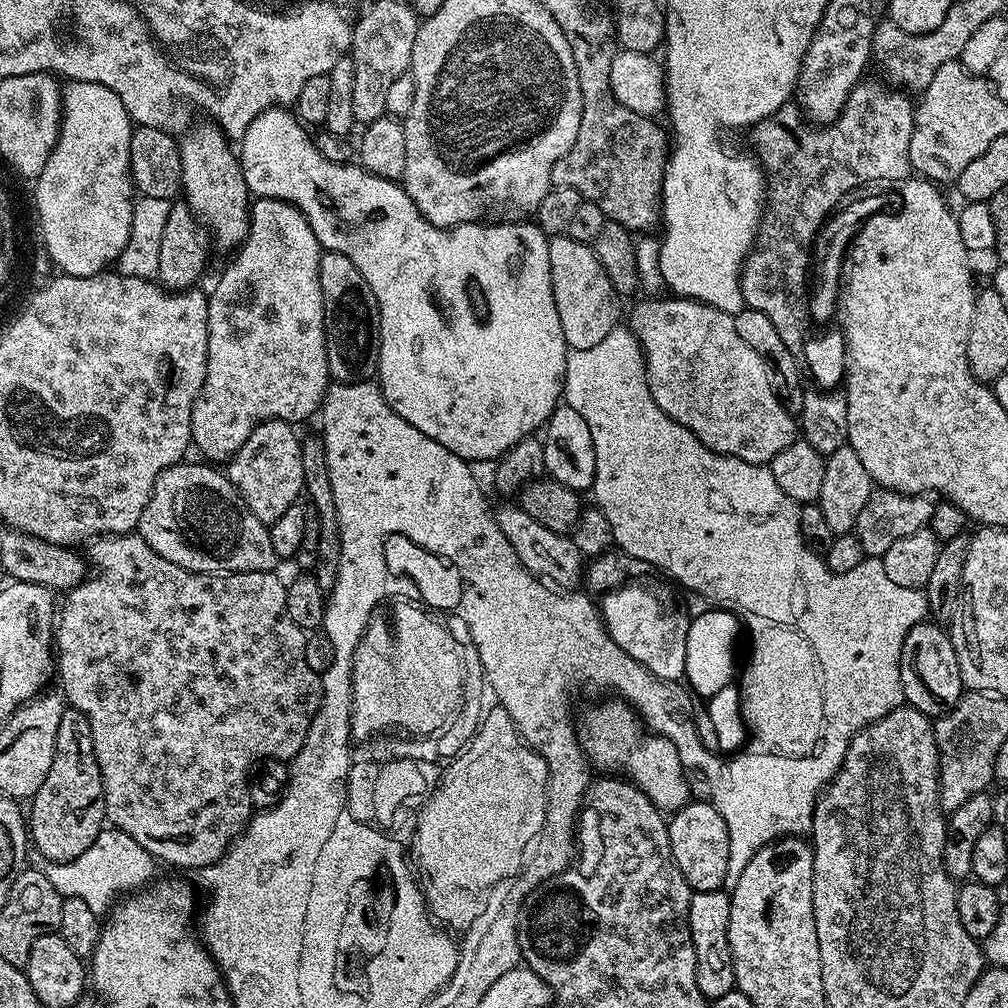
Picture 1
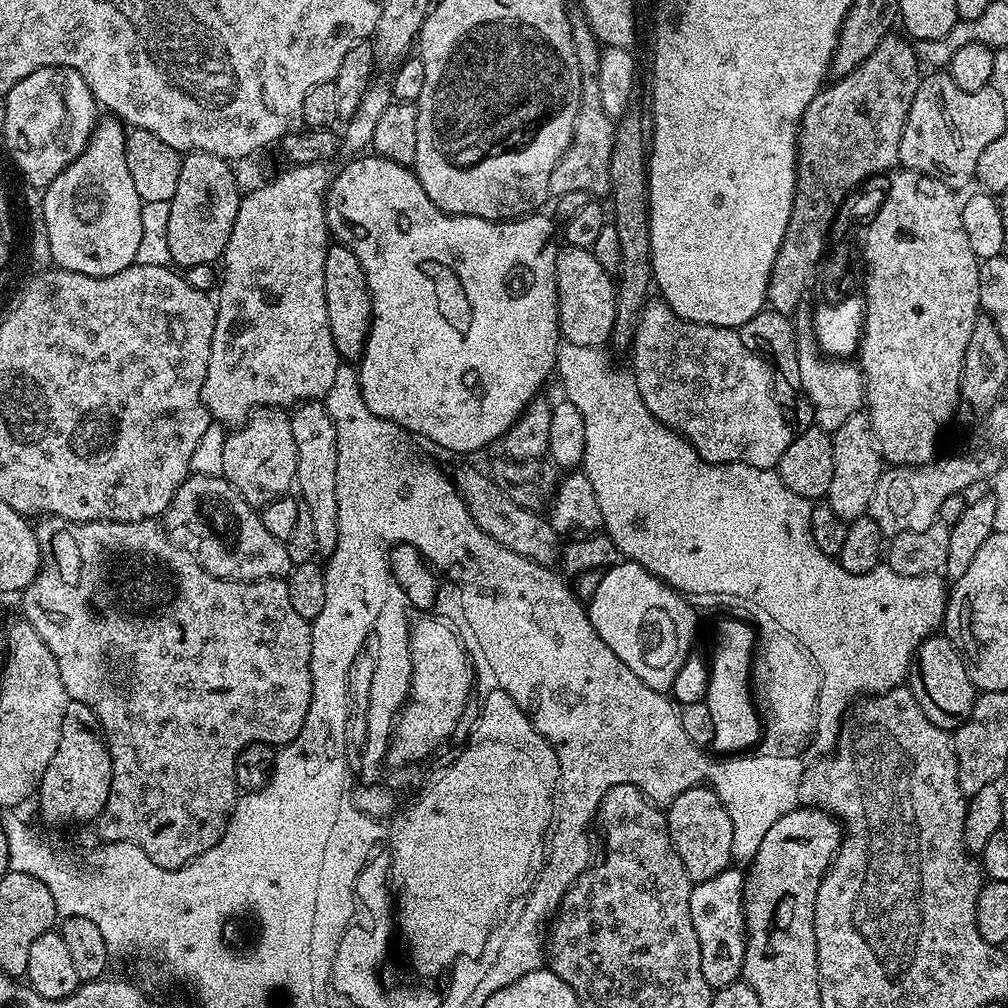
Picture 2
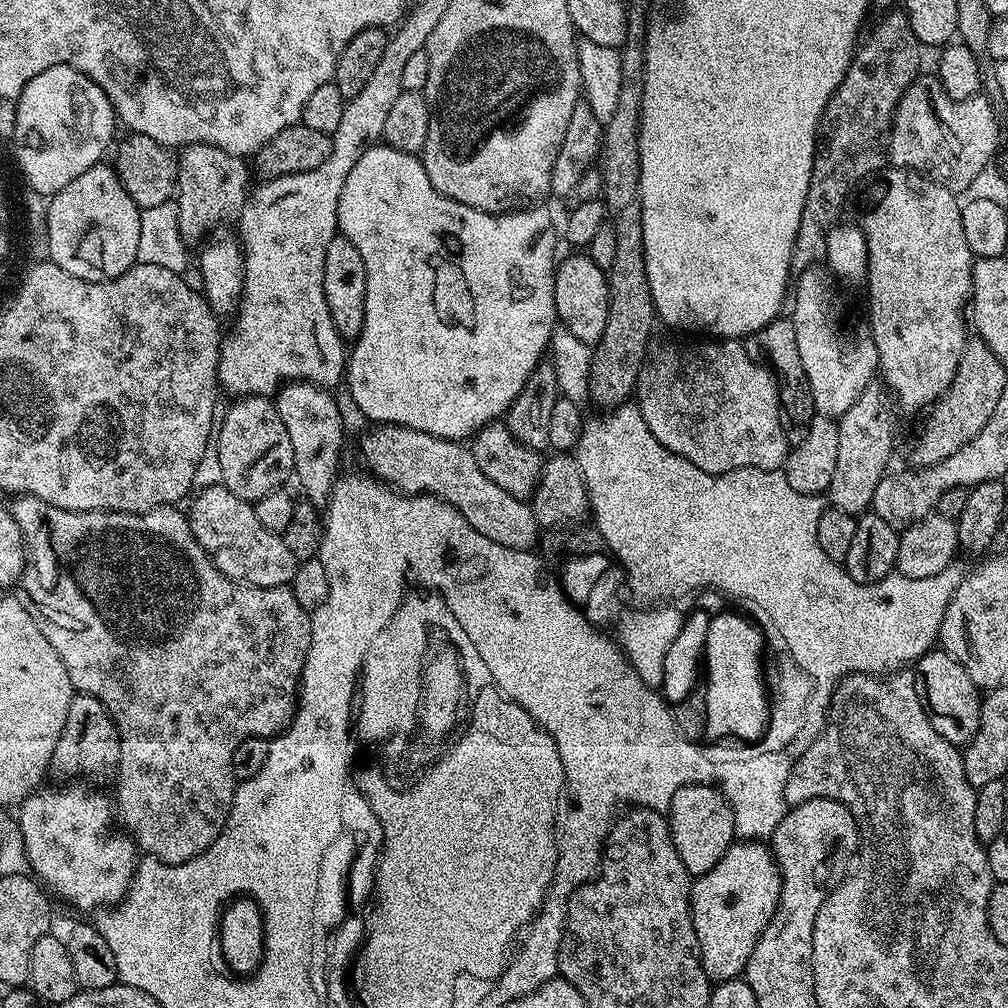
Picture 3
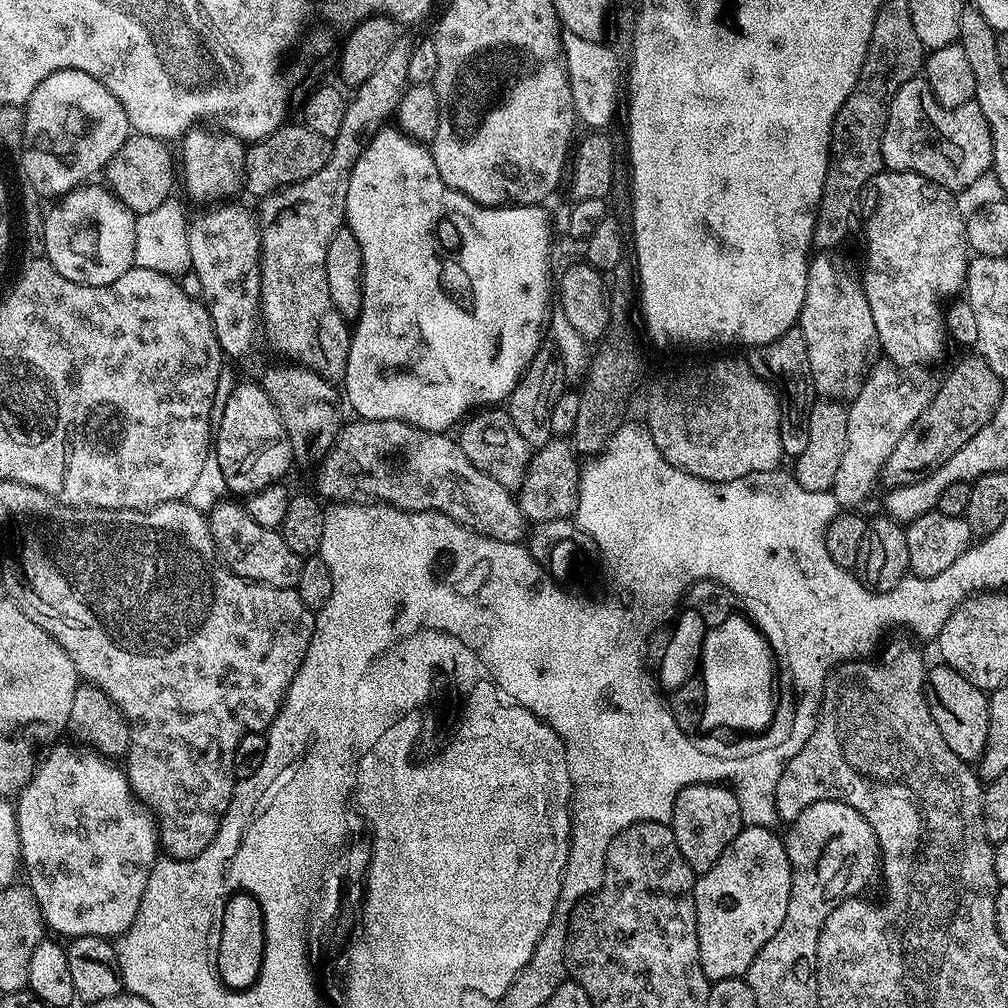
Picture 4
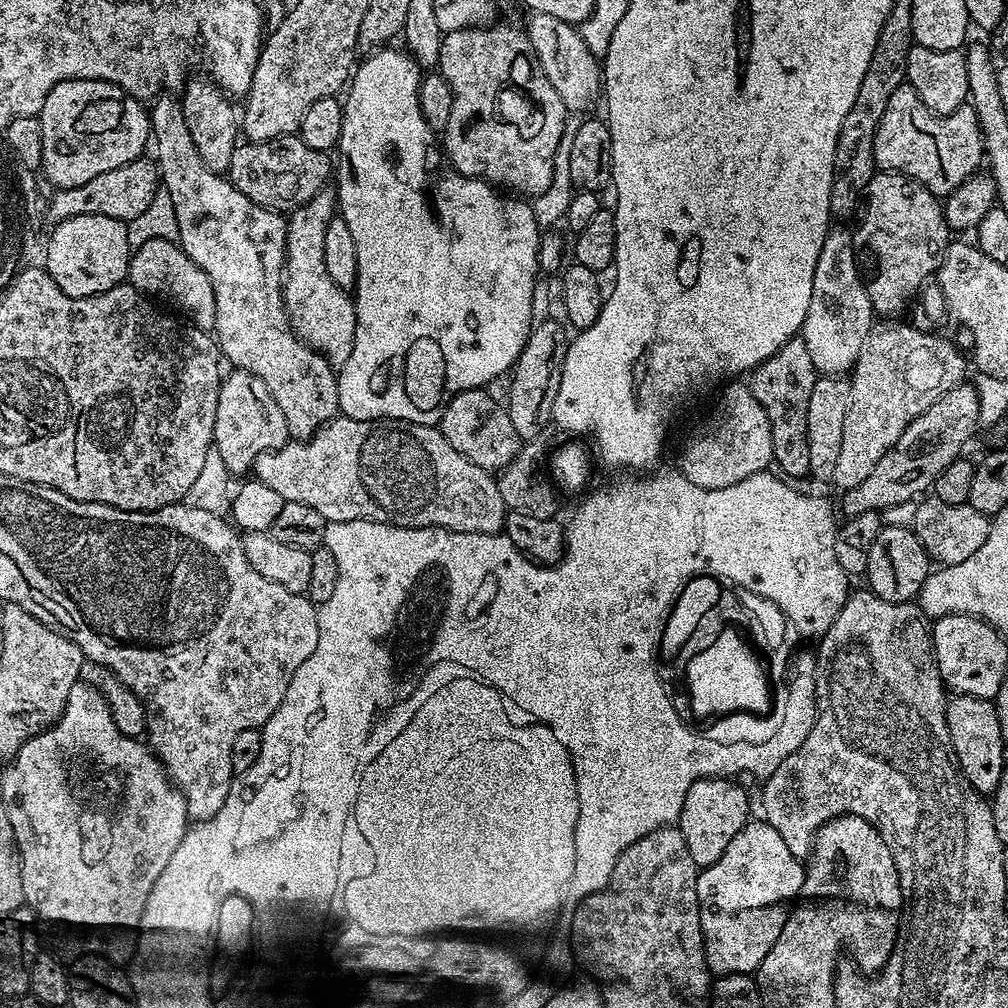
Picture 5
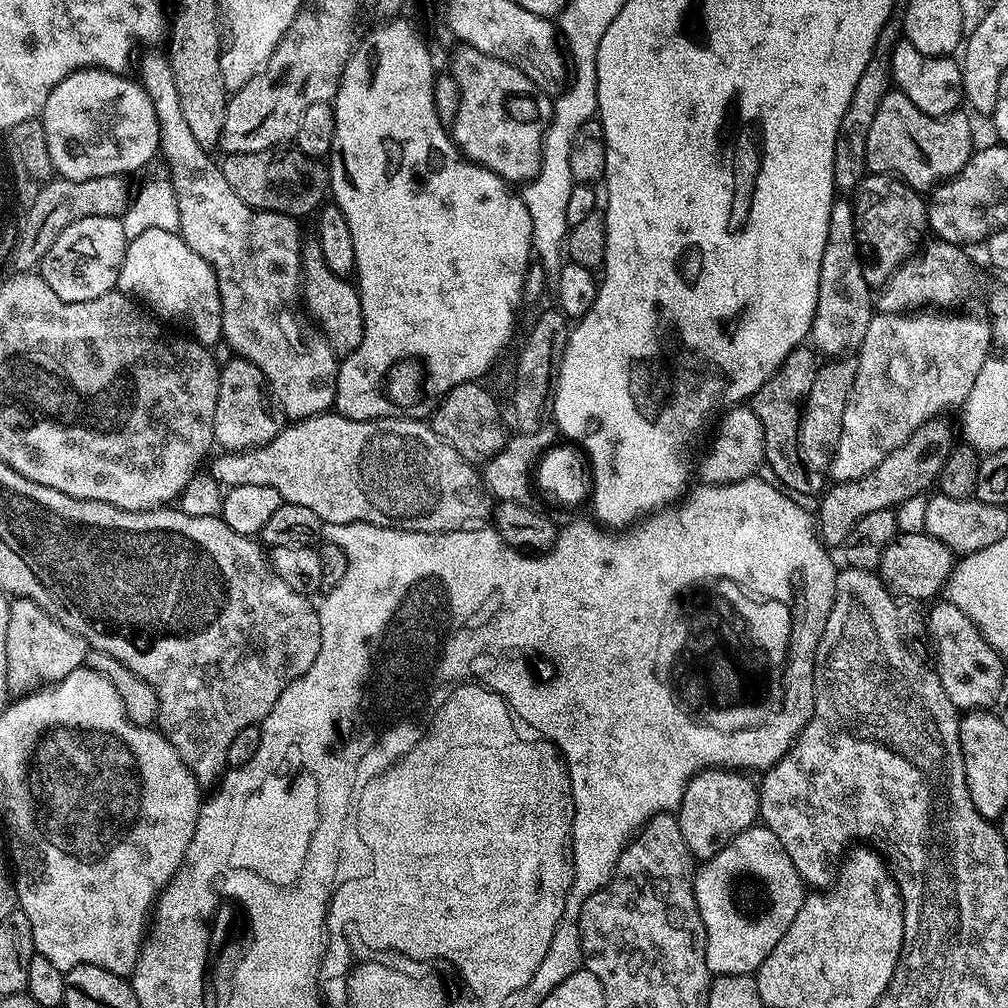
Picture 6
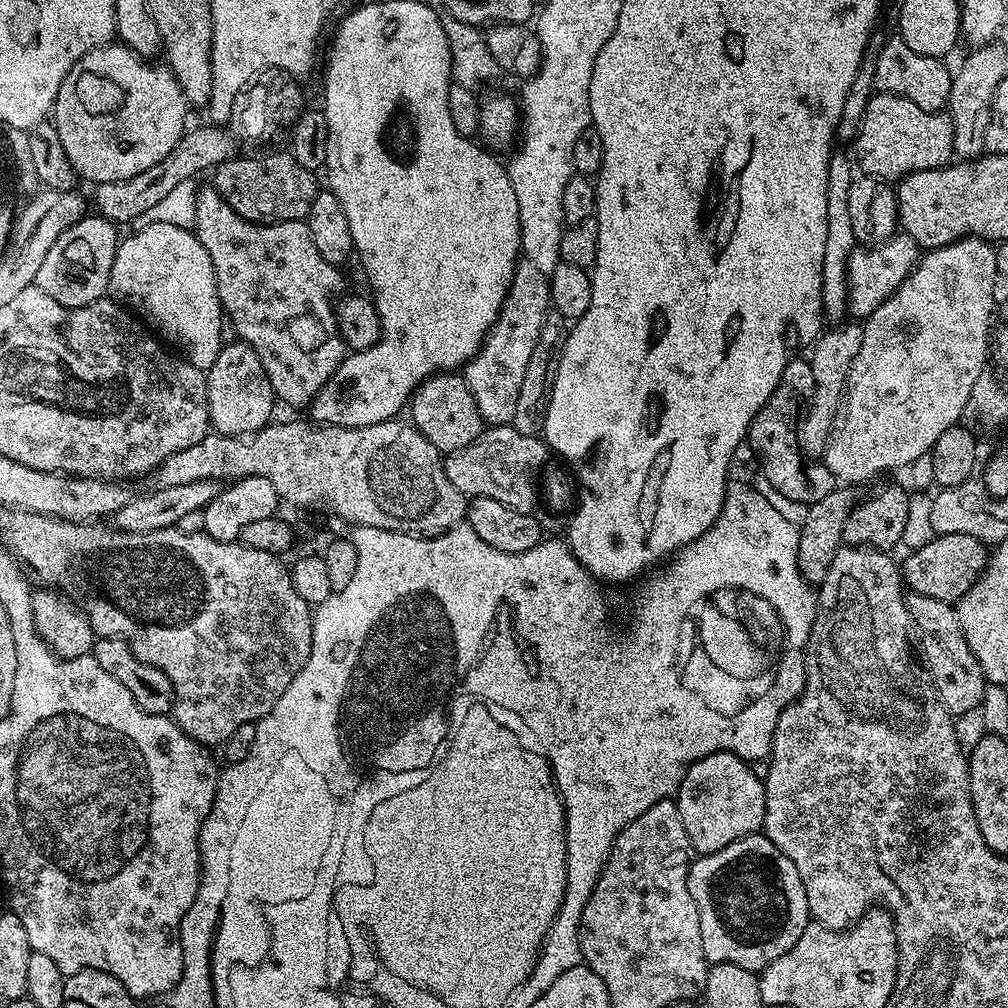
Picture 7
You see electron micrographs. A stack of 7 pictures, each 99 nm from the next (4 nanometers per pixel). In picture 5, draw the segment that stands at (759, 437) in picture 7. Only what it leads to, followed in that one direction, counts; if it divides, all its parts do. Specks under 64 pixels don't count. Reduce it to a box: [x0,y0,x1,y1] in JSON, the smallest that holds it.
[750,334,818,478]

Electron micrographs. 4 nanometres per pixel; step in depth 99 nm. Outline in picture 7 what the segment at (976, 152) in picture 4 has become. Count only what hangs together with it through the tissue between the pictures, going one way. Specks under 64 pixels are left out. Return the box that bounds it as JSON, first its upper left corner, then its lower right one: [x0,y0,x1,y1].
[854,92,953,182]

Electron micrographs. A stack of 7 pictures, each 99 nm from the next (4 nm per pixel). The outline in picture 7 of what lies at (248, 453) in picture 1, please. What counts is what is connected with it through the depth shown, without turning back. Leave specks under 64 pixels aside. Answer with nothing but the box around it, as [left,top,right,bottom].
[206,338,278,438]

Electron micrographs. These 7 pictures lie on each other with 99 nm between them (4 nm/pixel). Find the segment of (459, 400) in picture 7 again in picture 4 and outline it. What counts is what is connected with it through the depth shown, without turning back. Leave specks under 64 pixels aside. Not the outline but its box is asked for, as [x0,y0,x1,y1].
[458,406,533,489]

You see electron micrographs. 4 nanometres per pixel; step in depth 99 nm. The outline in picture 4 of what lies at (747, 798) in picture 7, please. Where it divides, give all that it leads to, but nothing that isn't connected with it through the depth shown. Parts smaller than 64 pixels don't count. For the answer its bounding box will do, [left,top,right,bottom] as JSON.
[670,783,746,874]

